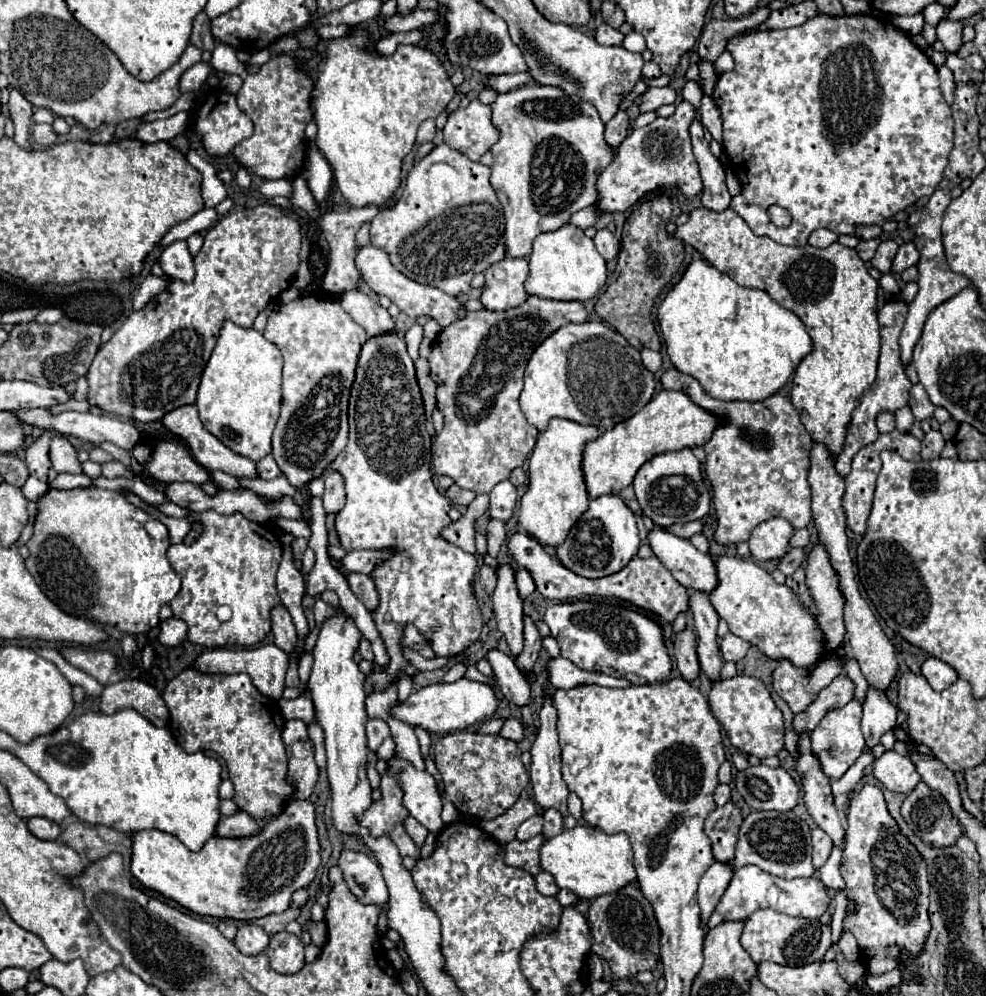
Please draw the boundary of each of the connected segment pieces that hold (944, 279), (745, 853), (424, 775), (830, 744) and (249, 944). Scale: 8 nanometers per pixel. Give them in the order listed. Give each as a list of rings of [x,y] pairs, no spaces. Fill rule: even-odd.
[[[917,245],[917,251],[919,251],[919,255],[921,255],[921,259],[919,259],[919,263],[917,263],[917,267],[919,267],[919,279],[917,279],[917,283],[919,283],[919,293],[917,293],[917,297],[909,303],[907,321],[905,321],[905,325],[903,325],[901,339],[899,339],[903,367],[907,367],[909,361],[911,361],[911,357],[913,357],[913,347],[915,347],[915,343],[917,343],[919,337],[921,337],[921,331],[923,331],[923,325],[925,325],[929,313],[931,313],[937,305],[941,305],[943,301],[955,297],[961,289],[965,289],[965,287],[969,285],[969,279],[967,279],[965,275],[959,275],[959,273],[953,273],[953,271],[945,269],[945,267],[949,267],[949,265],[947,265],[947,261],[945,261],[943,245]]]
[[[753,811],[745,817],[743,827],[739,831],[739,841],[735,849],[735,867],[757,865],[759,869],[783,877],[811,877],[815,867],[811,865],[811,833],[809,825],[795,817],[793,811]]]
[[[393,755],[387,761],[387,771],[401,787],[403,805],[407,807],[407,811],[431,833],[439,833],[439,829],[443,829],[443,799],[437,793],[435,779],[427,771],[415,769],[413,763],[401,759],[399,755]]]
[[[849,701],[845,707],[831,709],[821,719],[821,723],[809,733],[811,751],[817,757],[821,771],[829,779],[839,779],[855,763],[855,757],[859,757],[859,753],[863,753],[865,741],[863,741],[863,733],[861,733],[859,723],[861,723],[861,705],[857,701]]]
[[[245,923],[239,927],[237,937],[233,941],[237,945],[237,949],[243,955],[259,955],[267,949],[269,945],[269,935],[255,923]]]

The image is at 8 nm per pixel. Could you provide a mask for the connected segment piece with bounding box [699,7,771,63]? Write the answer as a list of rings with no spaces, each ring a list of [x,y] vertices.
[[[759,7],[755,11],[757,13],[751,13],[741,19],[713,19],[713,21],[709,21],[701,33],[701,39],[699,39],[699,59],[715,63],[717,57],[725,51],[729,37],[765,23],[771,13],[769,7]]]

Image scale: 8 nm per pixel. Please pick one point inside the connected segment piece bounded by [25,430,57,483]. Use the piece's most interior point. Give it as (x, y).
(37, 458)

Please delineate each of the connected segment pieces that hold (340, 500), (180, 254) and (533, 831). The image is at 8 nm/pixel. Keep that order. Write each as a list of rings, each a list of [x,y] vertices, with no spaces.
[[[327,471],[323,475],[325,481],[325,495],[323,505],[327,513],[337,513],[345,505],[345,481],[339,471]]]
[[[175,241],[169,247],[165,247],[159,257],[159,265],[171,279],[179,279],[183,283],[191,283],[195,279],[193,257],[185,241]]]
[[[533,815],[533,817],[529,817],[527,821],[523,821],[521,827],[517,829],[517,839],[519,839],[519,841],[527,841],[527,839],[539,835],[541,829],[543,829],[543,819],[541,819],[541,817],[543,817],[543,815]]]

